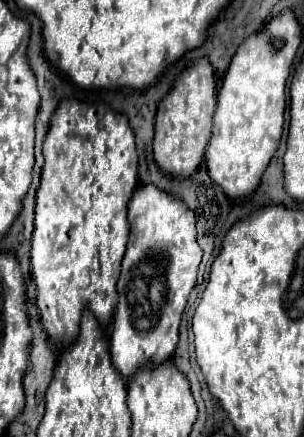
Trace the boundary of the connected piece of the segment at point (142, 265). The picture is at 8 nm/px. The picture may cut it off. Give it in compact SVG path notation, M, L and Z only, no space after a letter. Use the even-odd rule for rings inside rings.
M140 185L134 191L132 199L128 201L128 223L130 223L130 239L118 279L118 305L112 317L112 335L110 335L112 365L124 377L136 373L136 369L140 369L146 361L158 365L162 361L172 359L172 353L178 343L180 317L188 303L190 291L196 285L198 265L202 259L202 249L196 241L196 215L188 209L188 205L182 199L172 197L170 193L158 189L156 185Z

